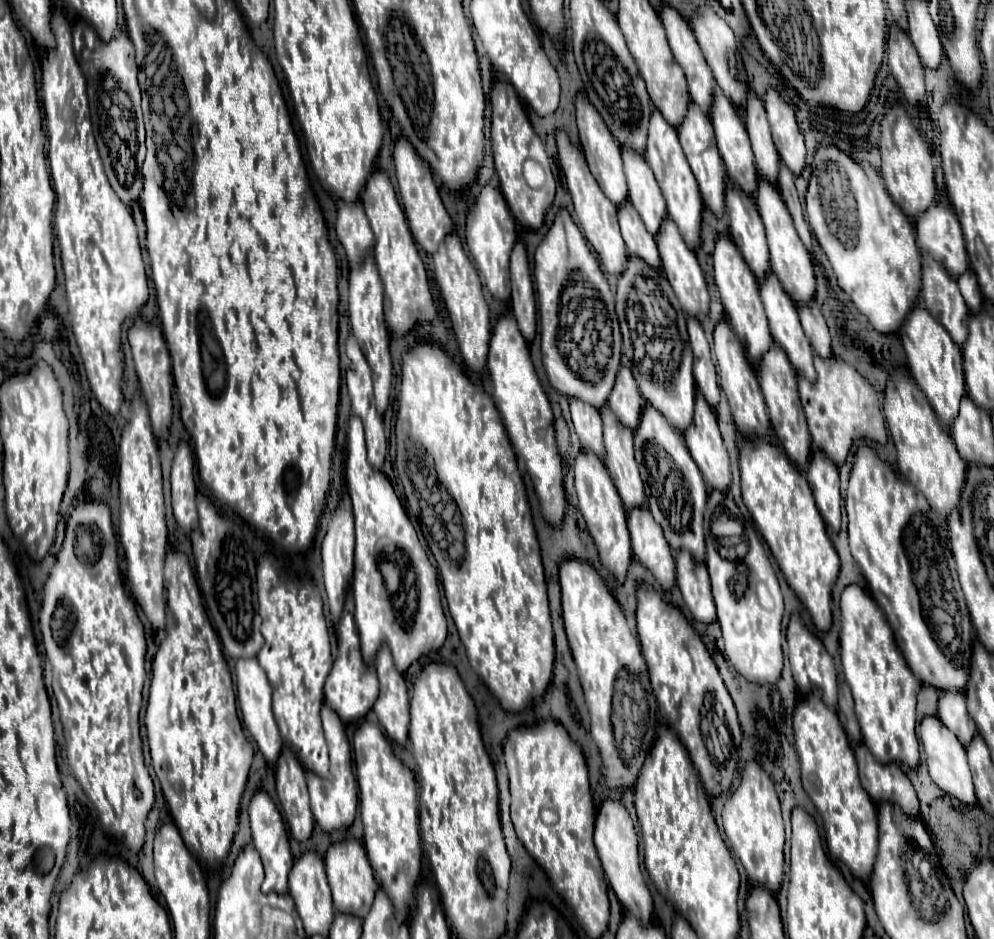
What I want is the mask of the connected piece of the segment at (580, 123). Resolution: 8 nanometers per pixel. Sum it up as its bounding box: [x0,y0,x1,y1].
[577,95,627,205]

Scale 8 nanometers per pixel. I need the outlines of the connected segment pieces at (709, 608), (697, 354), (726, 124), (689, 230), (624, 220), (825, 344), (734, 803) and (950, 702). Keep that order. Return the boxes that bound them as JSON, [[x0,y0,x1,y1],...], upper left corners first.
[[675,551,717,623],[687,317,719,407],[711,89,759,197],[645,109,703,249],[619,203,661,271],[799,305,831,359],[721,761,785,895],[939,691,977,747]]

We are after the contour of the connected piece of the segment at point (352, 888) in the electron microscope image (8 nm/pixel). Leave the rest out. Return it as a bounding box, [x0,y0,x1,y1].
[325,839,377,919]

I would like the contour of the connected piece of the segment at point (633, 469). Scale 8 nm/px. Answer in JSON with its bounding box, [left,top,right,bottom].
[601,407,645,509]

